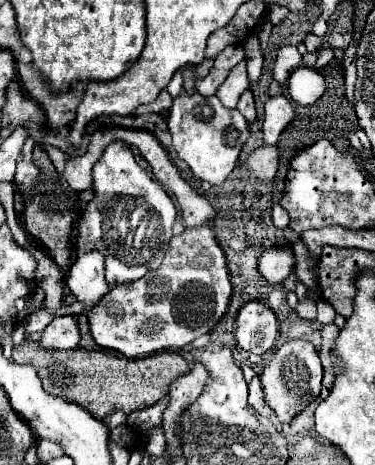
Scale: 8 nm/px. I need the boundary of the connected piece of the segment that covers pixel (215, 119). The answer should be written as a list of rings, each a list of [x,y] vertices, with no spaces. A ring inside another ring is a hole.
[[[185,89],[173,99],[167,125],[177,155],[189,165],[197,179],[211,185],[221,185],[229,177],[249,137],[249,125],[237,109],[223,107],[217,97],[203,97],[199,93],[187,93]]]

